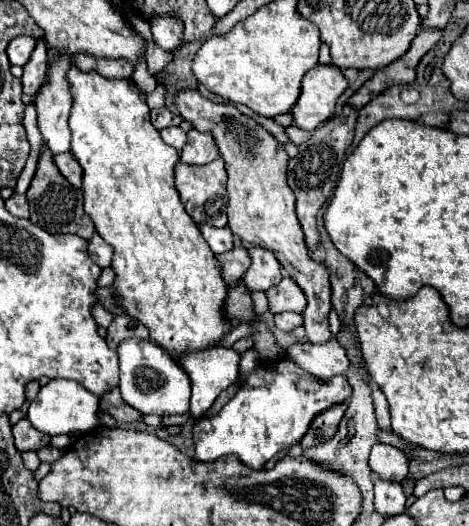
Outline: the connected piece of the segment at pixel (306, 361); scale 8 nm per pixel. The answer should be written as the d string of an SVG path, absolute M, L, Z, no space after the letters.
M329 339L327 343L295 341L293 345L287 347L285 355L311 375L323 379L345 375L349 367L349 357L337 339Z

